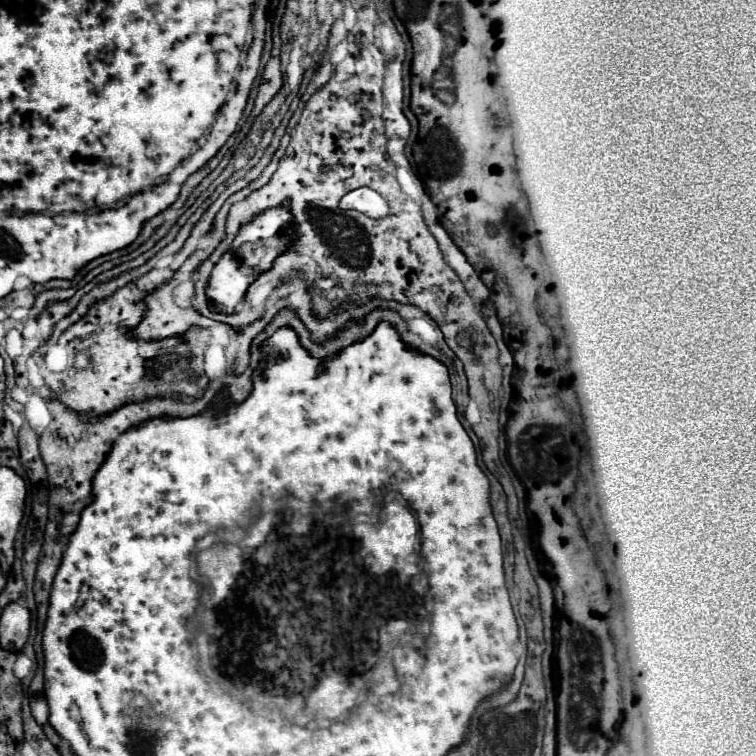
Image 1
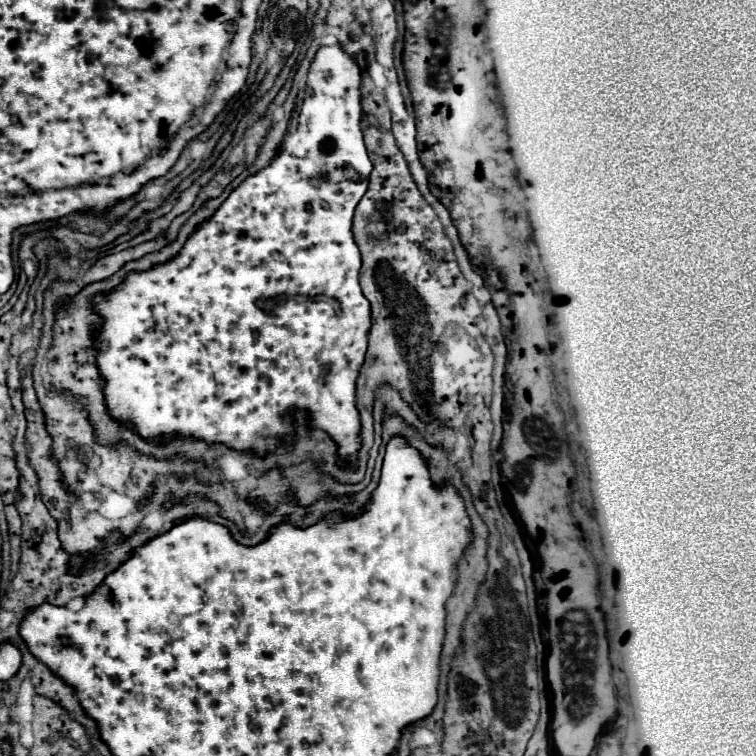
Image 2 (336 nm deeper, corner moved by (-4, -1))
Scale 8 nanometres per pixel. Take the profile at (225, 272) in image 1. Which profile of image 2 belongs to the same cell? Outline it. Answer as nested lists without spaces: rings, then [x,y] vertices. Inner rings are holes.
[[[340,46],[320,48],[308,72],[304,104],[298,108],[298,114],[294,114],[280,154],[270,162],[270,166],[260,170],[256,176],[246,178],[216,210],[216,214],[198,226],[198,230],[188,238],[182,252],[174,260],[148,272],[130,272],[114,292],[94,298],[96,312],[104,316],[104,326],[94,346],[98,348],[98,370],[106,380],[106,406],[114,418],[126,420],[126,424],[134,426],[140,436],[158,442],[170,436],[194,436],[206,442],[222,442],[230,448],[252,450],[264,456],[268,450],[276,448],[280,436],[292,432],[292,422],[286,412],[292,408],[308,408],[312,412],[312,426],[322,428],[332,436],[342,458],[354,458],[356,450],[360,448],[360,416],[356,410],[354,382],[364,362],[368,344],[366,334],[370,330],[370,304],[362,296],[358,284],[360,252],[350,230],[354,208],[368,188],[368,176],[372,170],[372,162],[360,132],[360,79],[361,69],[358,64]]]

